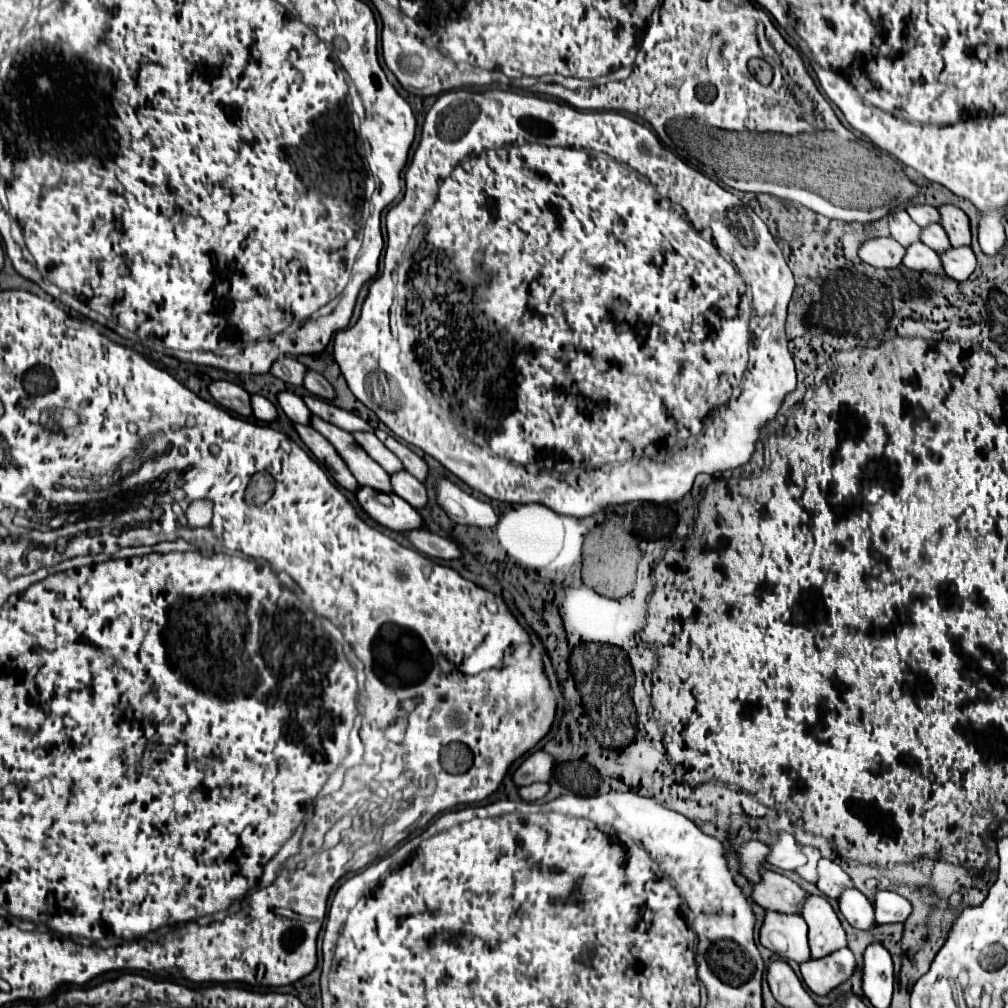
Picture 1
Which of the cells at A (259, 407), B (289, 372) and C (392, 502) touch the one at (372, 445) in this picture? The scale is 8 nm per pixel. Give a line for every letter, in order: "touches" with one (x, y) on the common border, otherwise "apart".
A: apart
B: apart
C: apart

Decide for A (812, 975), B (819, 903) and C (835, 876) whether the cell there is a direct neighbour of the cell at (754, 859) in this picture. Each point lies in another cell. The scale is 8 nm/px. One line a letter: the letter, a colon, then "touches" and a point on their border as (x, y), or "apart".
A: apart
B: apart
C: apart

